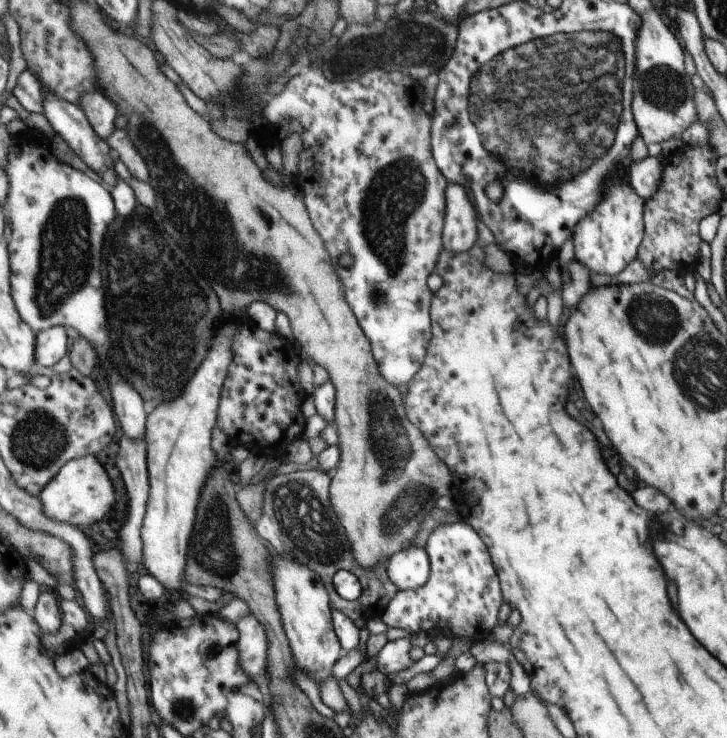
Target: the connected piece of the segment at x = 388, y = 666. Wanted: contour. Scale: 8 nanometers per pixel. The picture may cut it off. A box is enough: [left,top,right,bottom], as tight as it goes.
[375,637,415,677]

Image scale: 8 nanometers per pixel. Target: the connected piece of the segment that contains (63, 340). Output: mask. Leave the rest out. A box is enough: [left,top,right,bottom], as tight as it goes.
[37,325,69,368]

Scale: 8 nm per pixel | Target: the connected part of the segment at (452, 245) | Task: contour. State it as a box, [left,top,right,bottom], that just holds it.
[443,183,479,252]

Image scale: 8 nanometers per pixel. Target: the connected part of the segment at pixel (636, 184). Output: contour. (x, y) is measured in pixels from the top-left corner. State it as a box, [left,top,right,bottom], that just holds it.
[628,155,664,201]

